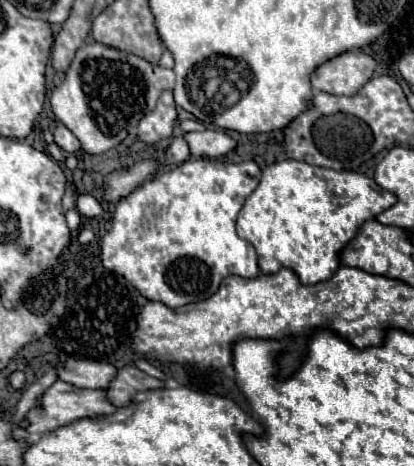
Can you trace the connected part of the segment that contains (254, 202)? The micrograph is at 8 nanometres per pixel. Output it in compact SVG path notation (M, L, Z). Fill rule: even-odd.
M280 160L262 172L256 190L246 198L236 218L236 232L254 246L260 272L276 274L280 268L290 268L302 284L312 286L328 280L340 268L338 252L356 236L358 228L394 202L392 192L378 188L364 174Z

